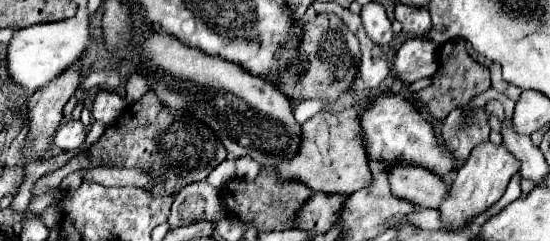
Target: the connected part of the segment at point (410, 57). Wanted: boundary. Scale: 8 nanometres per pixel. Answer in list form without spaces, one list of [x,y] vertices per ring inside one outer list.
[[[409,38],[395,54],[395,76],[409,84],[419,78],[433,76],[439,68],[437,48],[439,44],[429,38]]]

